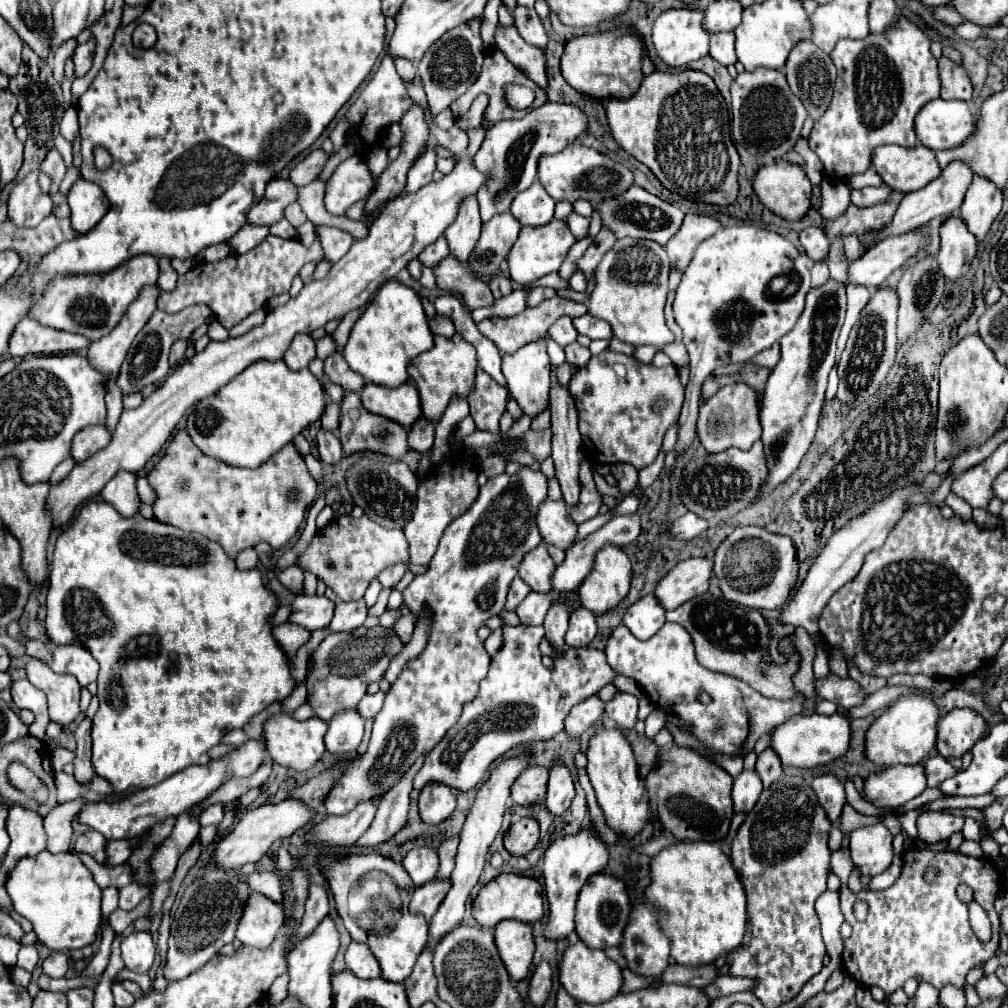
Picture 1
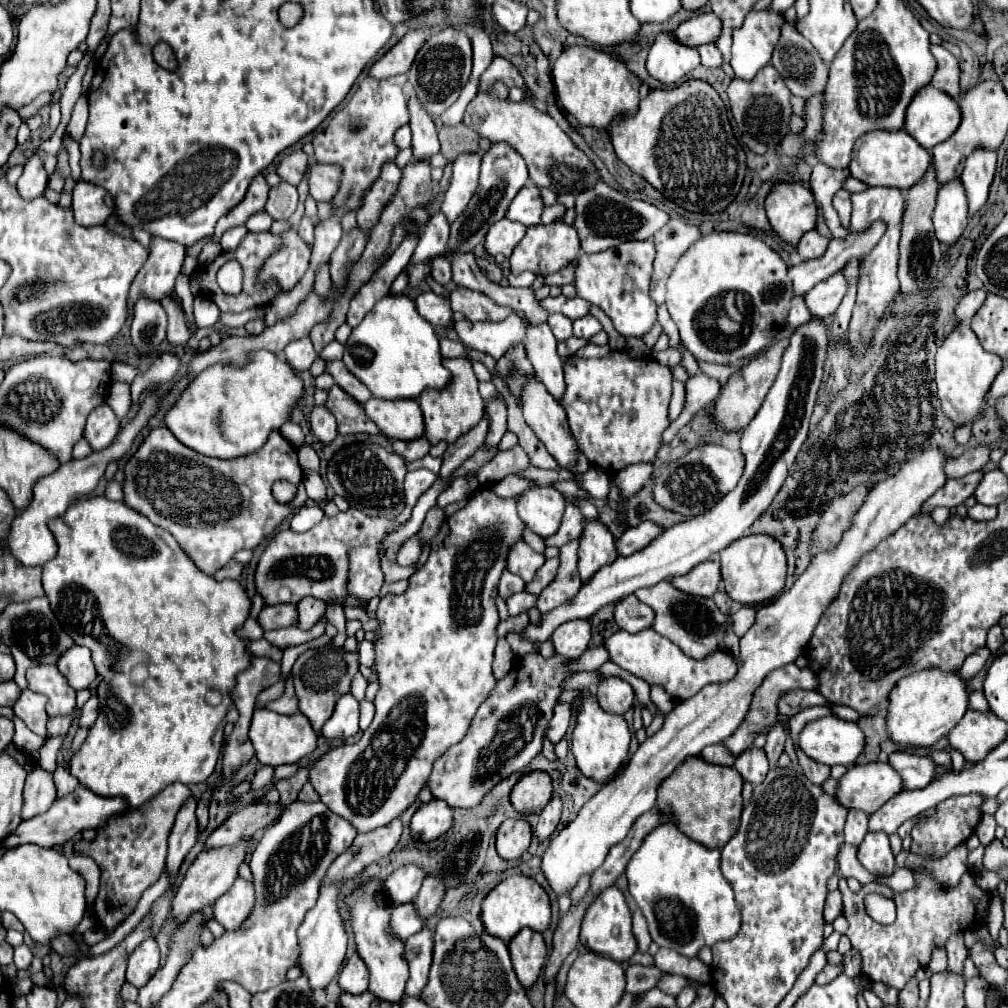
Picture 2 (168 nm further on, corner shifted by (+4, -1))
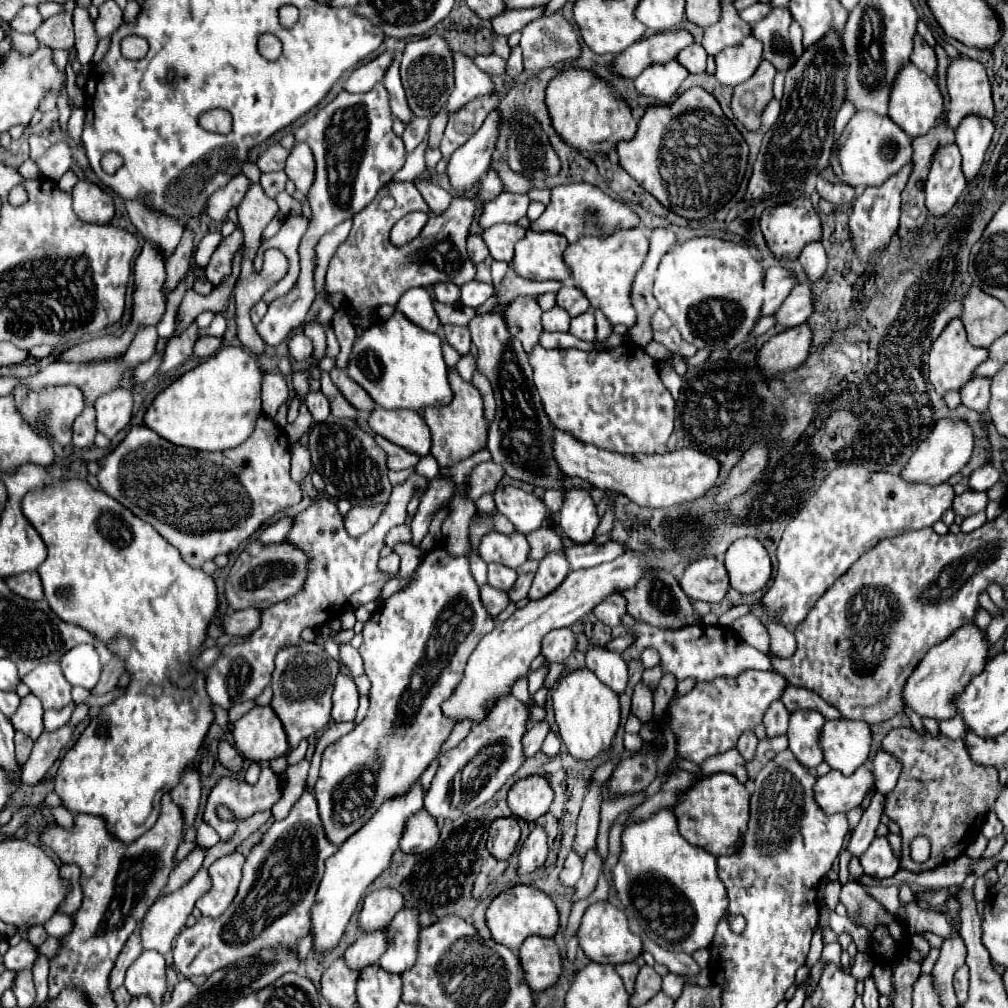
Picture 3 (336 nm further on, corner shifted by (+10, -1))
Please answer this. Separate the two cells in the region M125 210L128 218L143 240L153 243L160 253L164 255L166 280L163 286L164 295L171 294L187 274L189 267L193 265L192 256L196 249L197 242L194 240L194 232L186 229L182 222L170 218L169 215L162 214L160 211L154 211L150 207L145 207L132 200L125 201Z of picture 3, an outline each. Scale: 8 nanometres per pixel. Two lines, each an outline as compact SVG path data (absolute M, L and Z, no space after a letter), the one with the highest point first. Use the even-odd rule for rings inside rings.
M132 200L125 201L124 204L137 235L153 243L164 255L164 261L168 260L181 241L185 229L184 224L177 219L170 218L169 215L154 211Z
M185 228L174 254L165 261L166 280L162 288L164 295L171 294L185 278L187 270L193 265L192 256L194 256L196 245L194 232Z

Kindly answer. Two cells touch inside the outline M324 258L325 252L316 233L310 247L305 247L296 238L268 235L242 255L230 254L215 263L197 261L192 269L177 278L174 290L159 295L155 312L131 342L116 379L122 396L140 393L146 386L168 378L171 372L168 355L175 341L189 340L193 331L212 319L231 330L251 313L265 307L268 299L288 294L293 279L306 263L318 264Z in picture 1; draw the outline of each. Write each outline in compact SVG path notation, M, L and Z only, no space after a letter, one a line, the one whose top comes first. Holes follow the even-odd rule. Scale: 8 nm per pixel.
M317 233L310 247L305 247L296 238L268 235L254 249L242 255L230 254L215 263L197 261L192 269L177 278L174 290L159 295L156 310L173 315L187 307L207 305L211 308L213 319L225 329L231 330L251 313L265 307L268 299L288 294L293 279L299 275L306 263L318 264L324 261L324 258L325 252Z
M202 304L187 307L173 315L155 310L143 329L131 342L129 352L127 352L126 359L119 370L116 385L122 396L140 393L146 386L162 382L164 378L168 378L171 372L168 355L175 341L189 340L193 331L201 325L208 324L212 319L211 308Z

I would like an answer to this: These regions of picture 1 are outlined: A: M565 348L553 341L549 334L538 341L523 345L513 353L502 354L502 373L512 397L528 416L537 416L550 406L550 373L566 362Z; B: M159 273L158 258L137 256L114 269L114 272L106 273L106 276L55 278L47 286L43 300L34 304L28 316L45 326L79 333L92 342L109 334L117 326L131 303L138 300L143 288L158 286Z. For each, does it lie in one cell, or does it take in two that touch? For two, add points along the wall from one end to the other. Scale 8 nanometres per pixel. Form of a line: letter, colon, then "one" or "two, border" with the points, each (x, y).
A: two, border (544, 338), (548, 361), (553, 368)
B: one

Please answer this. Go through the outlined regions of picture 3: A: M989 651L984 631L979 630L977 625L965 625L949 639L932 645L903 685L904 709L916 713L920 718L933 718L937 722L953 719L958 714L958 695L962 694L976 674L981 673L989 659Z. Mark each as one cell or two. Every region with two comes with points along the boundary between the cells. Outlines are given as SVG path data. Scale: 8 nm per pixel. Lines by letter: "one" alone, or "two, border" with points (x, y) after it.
A: one

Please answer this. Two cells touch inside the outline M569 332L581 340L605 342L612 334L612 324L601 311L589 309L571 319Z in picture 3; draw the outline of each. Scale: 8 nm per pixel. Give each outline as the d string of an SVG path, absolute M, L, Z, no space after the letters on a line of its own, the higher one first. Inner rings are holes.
M589 309L587 312L571 319L569 332L573 334L573 337L580 338L581 340L589 342L596 340L596 320L594 311Z
M595 310L594 316L596 320L596 339L599 342L605 342L612 334L612 324L610 324L607 317L601 311Z

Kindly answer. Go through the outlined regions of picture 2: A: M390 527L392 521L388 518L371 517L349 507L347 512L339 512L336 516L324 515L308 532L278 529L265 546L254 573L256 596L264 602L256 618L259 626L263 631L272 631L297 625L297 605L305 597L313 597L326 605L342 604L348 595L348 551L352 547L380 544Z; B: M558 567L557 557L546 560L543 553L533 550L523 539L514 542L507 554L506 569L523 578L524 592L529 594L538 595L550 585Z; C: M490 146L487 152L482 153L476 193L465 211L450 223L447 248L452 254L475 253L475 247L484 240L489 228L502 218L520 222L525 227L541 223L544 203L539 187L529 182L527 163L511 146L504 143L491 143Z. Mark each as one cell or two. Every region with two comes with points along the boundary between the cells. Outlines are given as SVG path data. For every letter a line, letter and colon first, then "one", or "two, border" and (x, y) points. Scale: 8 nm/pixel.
A: two, border (264, 605), (286, 602), (296, 605)
B: two, border (545, 559), (532, 577), (525, 583)
C: two, border (528, 181), (512, 198), (504, 214), (505, 217)

